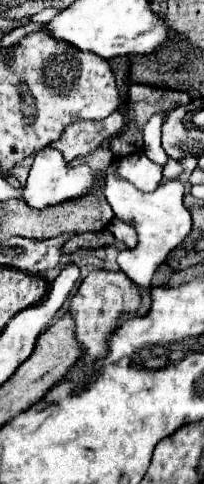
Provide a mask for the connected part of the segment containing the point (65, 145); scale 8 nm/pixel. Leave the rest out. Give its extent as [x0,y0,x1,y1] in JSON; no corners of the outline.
[51,110,125,162]

